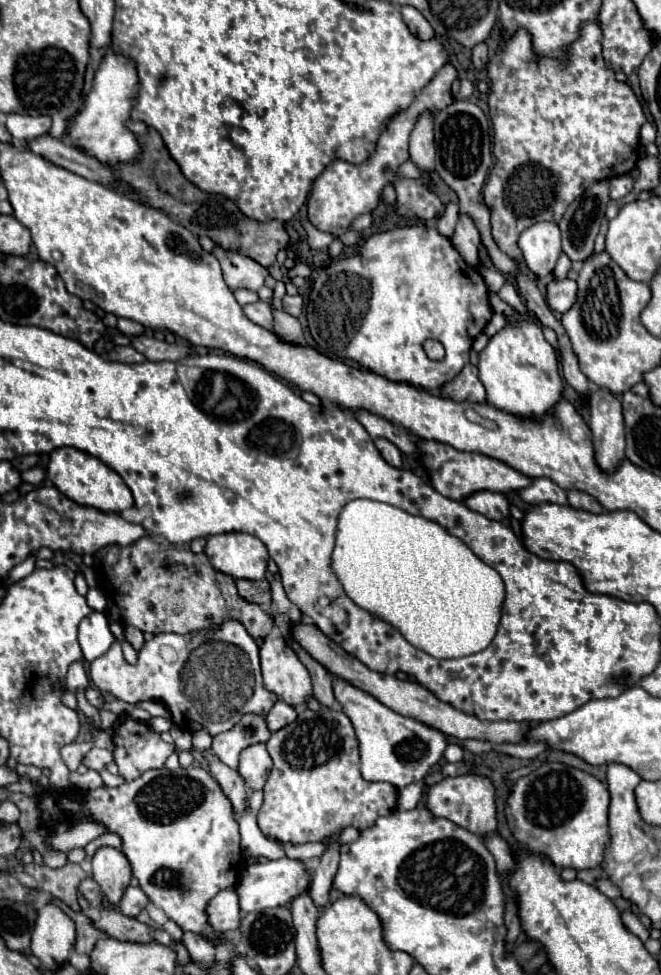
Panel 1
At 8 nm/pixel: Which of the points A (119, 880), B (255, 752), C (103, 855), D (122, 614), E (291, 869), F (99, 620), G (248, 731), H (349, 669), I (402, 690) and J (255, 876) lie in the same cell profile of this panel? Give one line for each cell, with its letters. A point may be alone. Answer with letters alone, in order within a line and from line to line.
A C
B
D
E J
F
G
H I

